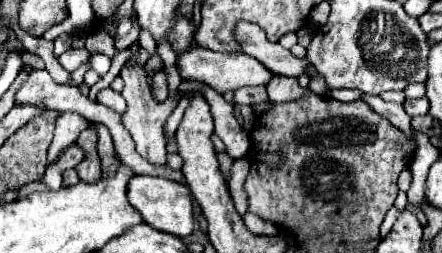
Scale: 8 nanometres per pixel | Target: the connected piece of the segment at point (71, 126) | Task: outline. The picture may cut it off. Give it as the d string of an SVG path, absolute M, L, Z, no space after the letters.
M74 111L62 113L56 123L56 129L54 129L54 139L52 139L52 145L48 151L48 163L54 163L64 149L68 149L72 143L76 143L82 129L88 129L88 127L90 127L90 121L84 119L80 113L74 113Z

